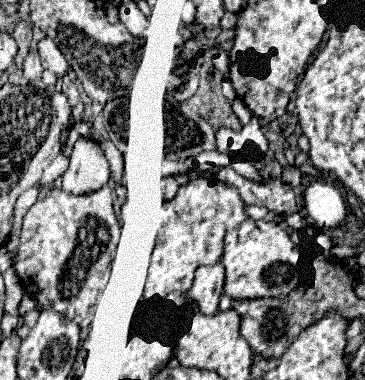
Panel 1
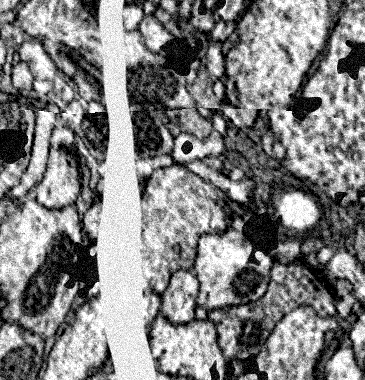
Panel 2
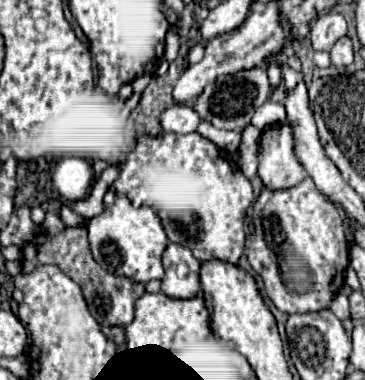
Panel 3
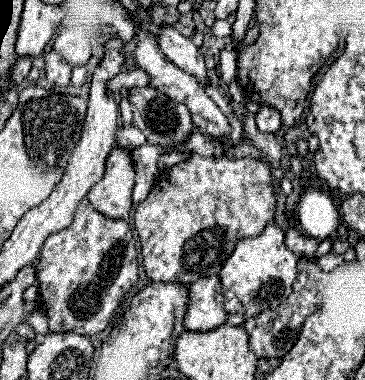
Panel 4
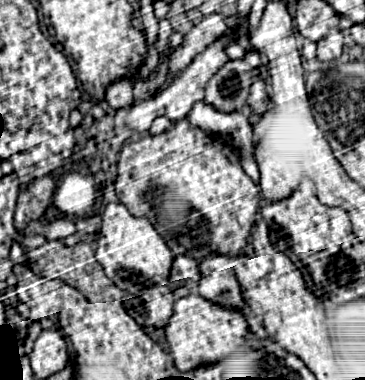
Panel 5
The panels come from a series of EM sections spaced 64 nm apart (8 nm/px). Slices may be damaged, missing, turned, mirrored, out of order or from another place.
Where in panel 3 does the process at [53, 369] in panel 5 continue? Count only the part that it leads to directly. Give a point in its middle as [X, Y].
[8, 336]

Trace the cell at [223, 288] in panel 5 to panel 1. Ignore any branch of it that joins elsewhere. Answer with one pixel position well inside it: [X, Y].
[208, 282]

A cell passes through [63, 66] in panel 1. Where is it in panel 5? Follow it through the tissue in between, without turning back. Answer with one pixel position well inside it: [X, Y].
[315, 16]

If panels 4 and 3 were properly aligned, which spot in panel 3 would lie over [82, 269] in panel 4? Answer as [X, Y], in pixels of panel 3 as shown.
[304, 250]

